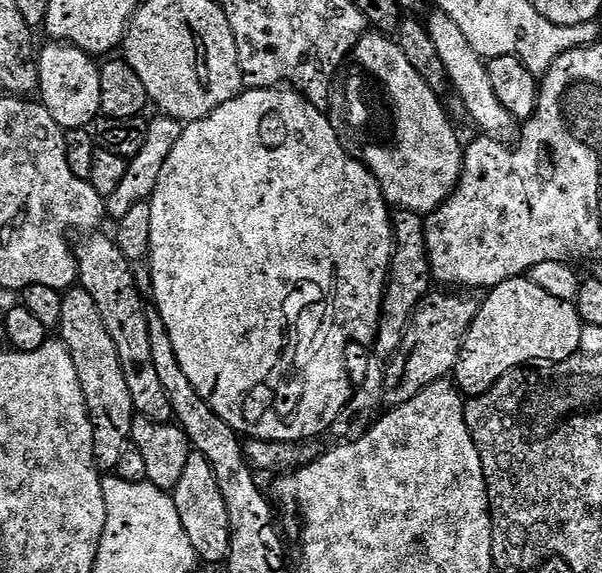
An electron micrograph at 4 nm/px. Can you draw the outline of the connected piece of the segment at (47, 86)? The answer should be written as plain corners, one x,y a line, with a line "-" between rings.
58,44
57,49
40,50
39,68
41,84
39,86
39,101
51,111
51,119
59,123
66,131
85,129
101,112
101,71
95,64
94,58
81,49
72,45

